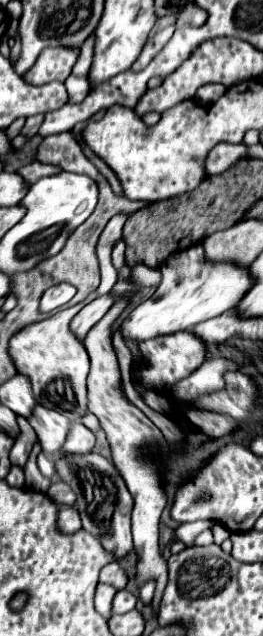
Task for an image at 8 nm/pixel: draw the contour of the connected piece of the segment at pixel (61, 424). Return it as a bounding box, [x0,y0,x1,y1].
[28,405,70,455]

